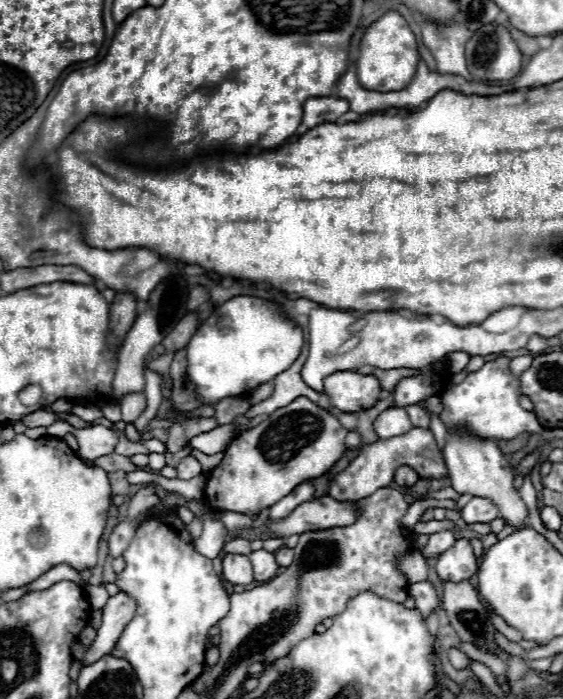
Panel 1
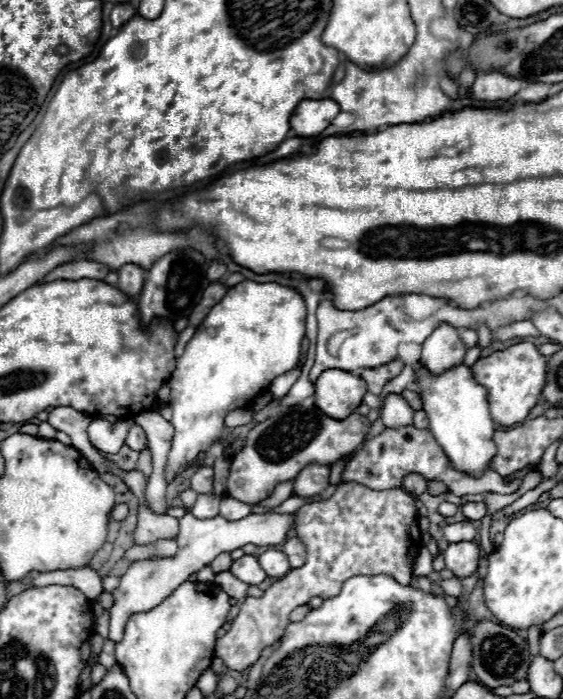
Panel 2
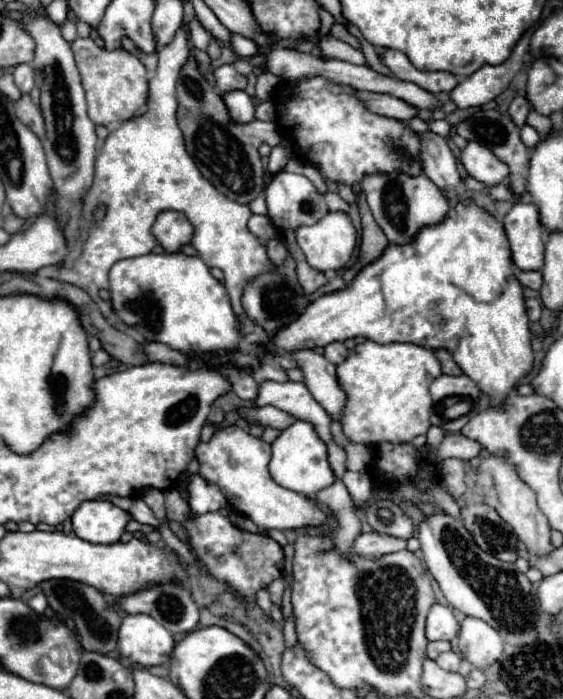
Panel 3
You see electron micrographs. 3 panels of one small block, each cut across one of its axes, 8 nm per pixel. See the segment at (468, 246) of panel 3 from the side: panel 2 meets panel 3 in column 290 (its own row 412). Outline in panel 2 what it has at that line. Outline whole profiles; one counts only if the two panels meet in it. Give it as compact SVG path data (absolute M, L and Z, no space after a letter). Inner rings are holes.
M326 370L316 380L314 404L334 420L342 420L354 412L366 394L366 382L344 370Z

